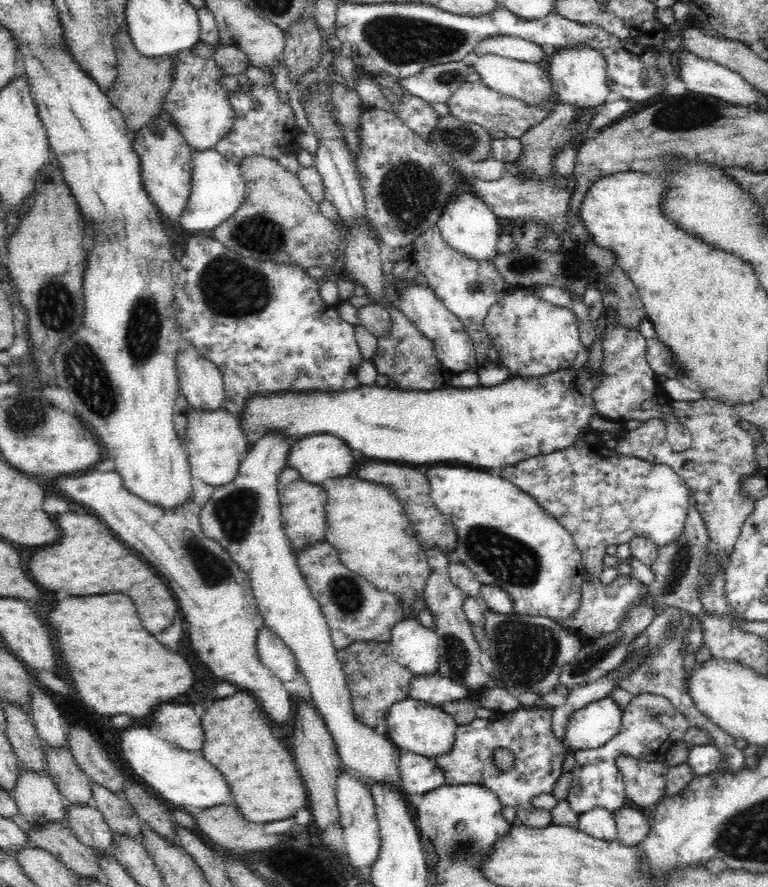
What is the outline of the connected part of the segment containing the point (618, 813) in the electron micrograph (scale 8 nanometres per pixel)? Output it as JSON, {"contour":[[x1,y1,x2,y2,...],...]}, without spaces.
{"contour":[[622,807,613,810,612,815,618,828,617,839,624,846,637,846,648,835,651,827,643,812,632,807]]}

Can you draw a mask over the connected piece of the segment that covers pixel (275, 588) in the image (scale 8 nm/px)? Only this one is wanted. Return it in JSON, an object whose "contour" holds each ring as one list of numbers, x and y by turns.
{"contour":[[266,432,260,439,250,443,250,447,242,457,236,479,230,484,214,487,214,494,204,503,200,511,200,524,206,538,213,539,230,553,232,560,249,576,253,595,255,596,259,614,263,616,263,624,275,632,292,649,299,669,310,686,312,705,322,716,326,729,332,735,341,762,360,772,370,782,391,784,405,792,400,777,400,769,394,760,396,747,387,734,377,734,372,728,363,725,353,710,351,693,349,692,342,665,338,661,336,647,332,644,330,627,320,603,316,601,306,579,302,576,296,555,292,553,290,541,286,536,280,510,278,480,280,471,286,467,288,451,294,440,289,440,283,432]]}

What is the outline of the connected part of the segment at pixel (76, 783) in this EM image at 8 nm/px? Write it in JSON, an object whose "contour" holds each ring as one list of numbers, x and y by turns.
{"contour":[[69,746,62,749,45,747,46,767,66,802,76,806,97,808,90,780,76,764]]}

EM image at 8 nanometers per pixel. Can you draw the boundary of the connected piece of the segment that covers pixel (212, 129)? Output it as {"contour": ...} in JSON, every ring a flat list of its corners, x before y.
{"contour":[[191,48,184,50,184,52,176,53,176,56,178,56,176,73,170,90,165,96,163,111,169,114,169,120,171,120,172,124,181,132,181,136,184,137,184,140,193,150,200,151,215,148,216,143,222,140,224,135,232,128,233,120,235,119,235,113,227,97,228,91,217,81,218,78,223,77,224,74,214,62,212,56,210,56,210,58,202,58,201,56,197,56,197,54,193,54]]}

